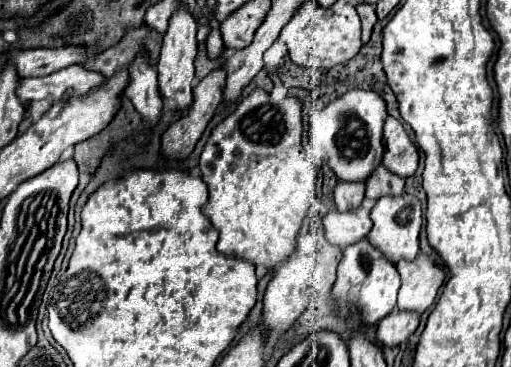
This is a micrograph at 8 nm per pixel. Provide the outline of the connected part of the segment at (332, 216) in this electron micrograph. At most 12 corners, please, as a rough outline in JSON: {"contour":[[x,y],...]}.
{"contour":[[365,206],[323,216],[325,238],[345,248],[365,238],[373,222]]}

